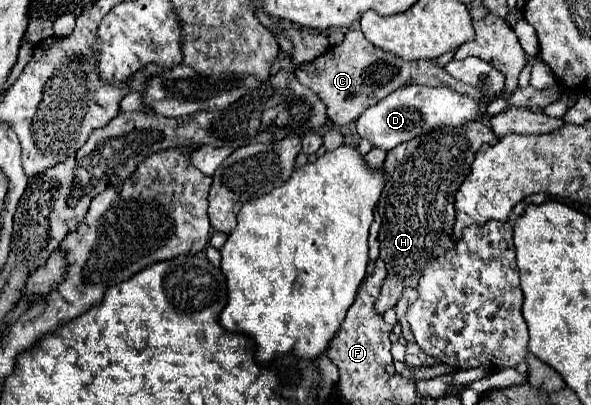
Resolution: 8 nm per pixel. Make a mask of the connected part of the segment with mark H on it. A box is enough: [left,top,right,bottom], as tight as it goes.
[374,120,498,314]

